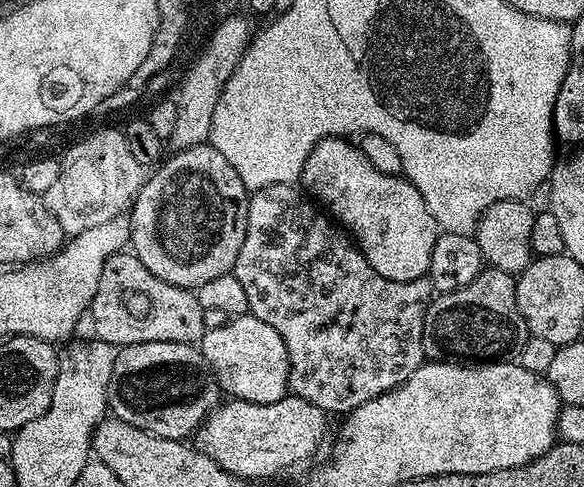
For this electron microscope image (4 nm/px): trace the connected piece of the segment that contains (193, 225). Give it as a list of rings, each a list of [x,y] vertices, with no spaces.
[[[197,144],[175,151],[173,155],[171,160],[170,157],[163,159],[145,177],[142,188],[134,198],[128,212],[129,247],[134,256],[140,258],[152,274],[156,274],[156,278],[164,278],[164,282],[172,282],[172,286],[196,290],[204,286],[204,282],[220,278],[220,274],[233,272],[236,254],[240,254],[240,246],[244,246],[244,234],[248,230],[250,197],[244,182],[240,182],[240,174],[228,166],[228,158],[224,158],[224,154],[220,154],[213,144]]]

